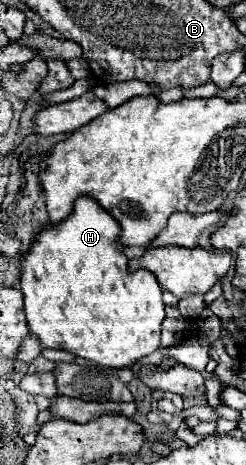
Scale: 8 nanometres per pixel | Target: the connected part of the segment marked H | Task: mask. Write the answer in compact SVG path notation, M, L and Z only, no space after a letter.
M81 196L75 202L73 214L57 226L45 226L31 244L29 254L21 260L21 290L25 294L29 332L43 348L67 350L77 358L91 360L109 370L131 368L161 348L161 322L165 318L159 282L147 270L127 272L127 258L121 252L123 246L115 244L115 236L119 236L119 224L115 224L99 204Z

